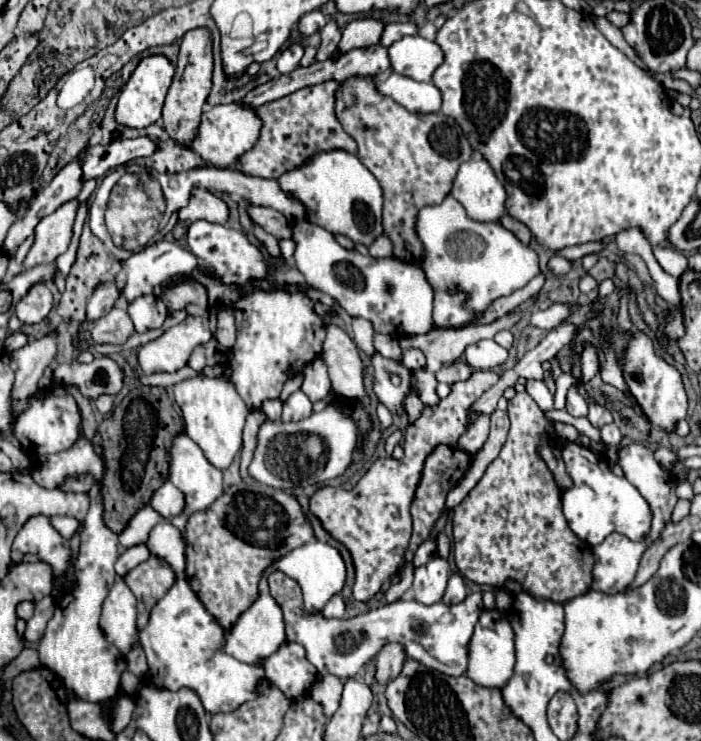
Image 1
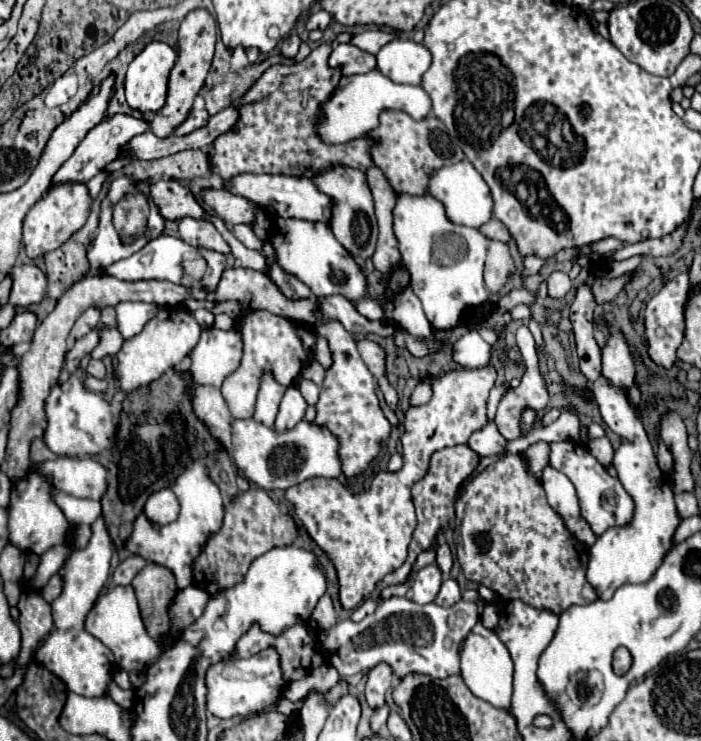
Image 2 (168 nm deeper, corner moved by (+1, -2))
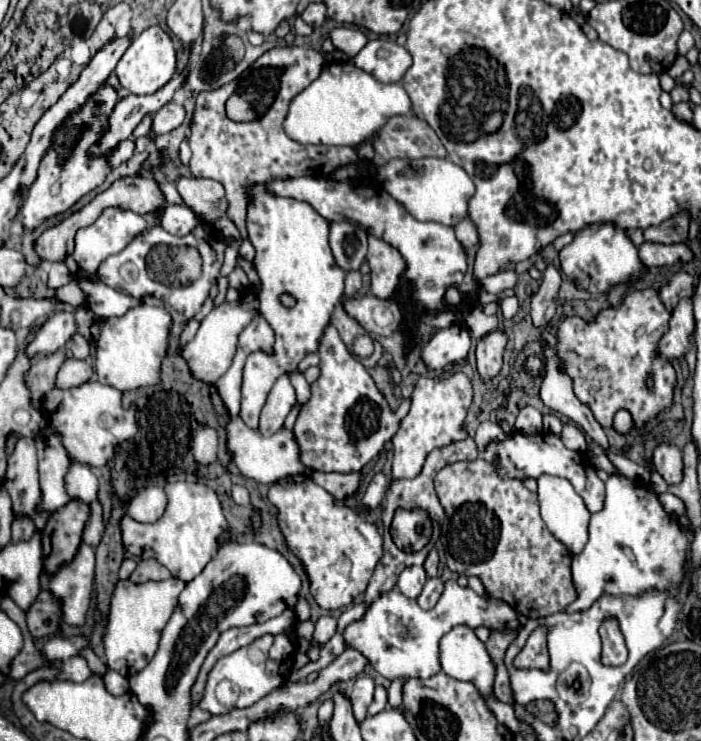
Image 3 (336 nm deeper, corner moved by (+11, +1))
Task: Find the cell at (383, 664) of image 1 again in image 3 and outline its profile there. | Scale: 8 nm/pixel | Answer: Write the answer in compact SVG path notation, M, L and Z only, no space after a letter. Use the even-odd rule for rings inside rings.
M364 675L364 677L358 677L354 687L352 687L352 693L350 693L350 703L352 703L352 709L354 709L354 715L358 721L364 721L366 717L366 709L368 705L372 703L372 695L374 695L374 679L370 675Z

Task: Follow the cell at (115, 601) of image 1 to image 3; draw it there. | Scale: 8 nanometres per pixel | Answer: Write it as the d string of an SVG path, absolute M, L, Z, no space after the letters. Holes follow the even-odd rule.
M166 579L158 583L158 595L152 593L148 587L132 585L130 581L118 581L116 589L110 599L108 621L104 627L102 643L108 669L122 673L124 677L136 675L148 661L154 657L160 641L160 633L164 625L170 621L172 613L178 607L178 597L184 591L186 583L176 579Z

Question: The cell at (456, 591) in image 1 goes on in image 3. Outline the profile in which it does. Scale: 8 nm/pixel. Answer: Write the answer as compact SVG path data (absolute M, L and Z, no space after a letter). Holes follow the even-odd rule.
M440 577L428 579L426 585L424 585L424 589L422 589L422 593L420 593L420 597L418 597L418 605L422 609L432 609L438 603L442 591L444 591L444 583L442 583Z

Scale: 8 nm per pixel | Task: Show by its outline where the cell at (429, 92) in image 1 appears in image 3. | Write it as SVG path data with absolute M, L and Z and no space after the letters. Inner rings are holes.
M352 61L324 65L320 77L312 81L300 95L294 97L284 121L286 133L298 143L312 145L364 145L360 159L372 159L370 137L394 115L408 115L412 109L410 97L400 83L382 83L370 73L358 69Z

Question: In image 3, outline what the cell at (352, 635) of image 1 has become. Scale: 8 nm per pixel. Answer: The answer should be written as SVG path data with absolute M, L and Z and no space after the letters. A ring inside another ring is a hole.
M456 581L448 583L436 609L422 609L416 599L408 599L398 589L392 589L374 599L368 611L342 631L342 637L348 649L362 653L368 663L390 681L400 677L428 679L442 669L438 643L452 627L472 625L472 629L476 629L486 625L488 629L496 629L504 623L516 625L512 613L514 609L504 601L480 597L470 587L460 587Z

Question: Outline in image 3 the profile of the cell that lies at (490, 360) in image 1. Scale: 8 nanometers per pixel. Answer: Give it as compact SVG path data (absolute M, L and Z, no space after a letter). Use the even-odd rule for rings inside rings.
M454 323L452 327L440 329L428 345L422 349L422 361L428 369L442 369L448 363L456 363L468 357L470 351L470 335L462 323Z

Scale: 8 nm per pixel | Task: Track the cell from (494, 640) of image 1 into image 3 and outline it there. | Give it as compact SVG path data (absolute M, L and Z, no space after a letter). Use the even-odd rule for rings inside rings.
M458 625L452 631L448 631L440 641L440 663L442 671L458 681L472 683L484 699L494 697L494 677L496 677L496 665L486 649L486 645L476 637L474 629L466 625Z

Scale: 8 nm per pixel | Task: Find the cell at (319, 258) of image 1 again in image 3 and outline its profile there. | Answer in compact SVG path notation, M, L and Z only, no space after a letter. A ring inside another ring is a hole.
M264 185L254 187L254 201L248 205L248 239L256 249L254 265L262 281L262 289L258 293L260 315L274 329L276 343L272 355L260 351L250 353L244 365L240 417L252 429L258 429L258 417L274 381L282 373L296 371L298 363L308 353L318 351L318 341L330 321L332 309L344 295L346 273L332 257L328 227L330 223L308 203L272 197ZM280 293L292 293L296 297L296 307L282 307L278 299Z

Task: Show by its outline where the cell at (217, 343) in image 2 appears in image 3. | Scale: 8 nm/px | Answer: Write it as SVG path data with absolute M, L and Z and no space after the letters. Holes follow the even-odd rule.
M252 291L244 293L242 301L238 303L222 303L220 307L214 307L200 323L200 329L196 333L196 337L180 351L180 355L184 357L184 361L188 363L192 377L198 381L204 381L208 385L216 383L232 365L232 357L236 353L236 343L238 343L238 335L244 329L244 325L248 325L248 321L252 321L252 317L258 313L256 309L258 301L254 299Z

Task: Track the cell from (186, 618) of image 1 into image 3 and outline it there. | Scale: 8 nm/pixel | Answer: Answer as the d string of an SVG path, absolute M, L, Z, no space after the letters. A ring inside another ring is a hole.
M260 637L256 641L252 641L248 647L238 649L236 653L224 657L224 661L216 663L210 673L208 673L208 681L206 681L206 689L204 695L198 703L200 709L212 713L212 715L222 715L228 713L230 709L220 705L220 701L216 699L216 687L218 683L222 683L224 679L228 679L232 685L236 685L240 689L238 699L234 703L236 709L244 709L254 705L256 701L260 701L262 697L266 697L268 693L272 693L274 689L278 689L284 683L284 665L288 665L288 661L292 659L294 653L294 637Z

